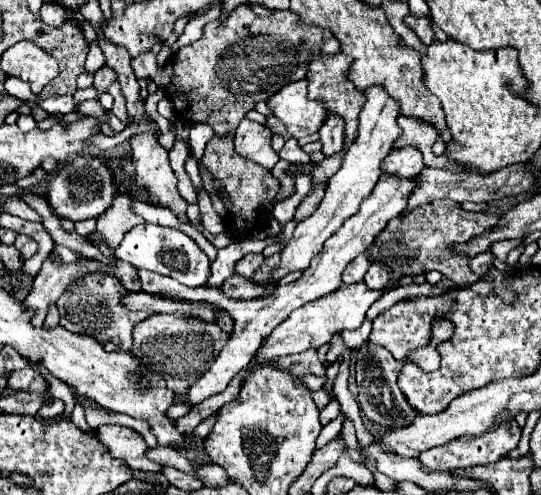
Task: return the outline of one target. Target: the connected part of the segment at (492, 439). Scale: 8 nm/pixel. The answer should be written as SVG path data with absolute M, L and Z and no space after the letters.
M507 424L507 428L497 428L487 436L477 440L453 440L439 448L421 452L419 460L429 470L453 470L477 464L491 464L507 456L509 450L517 448L521 438L521 428L517 424Z

